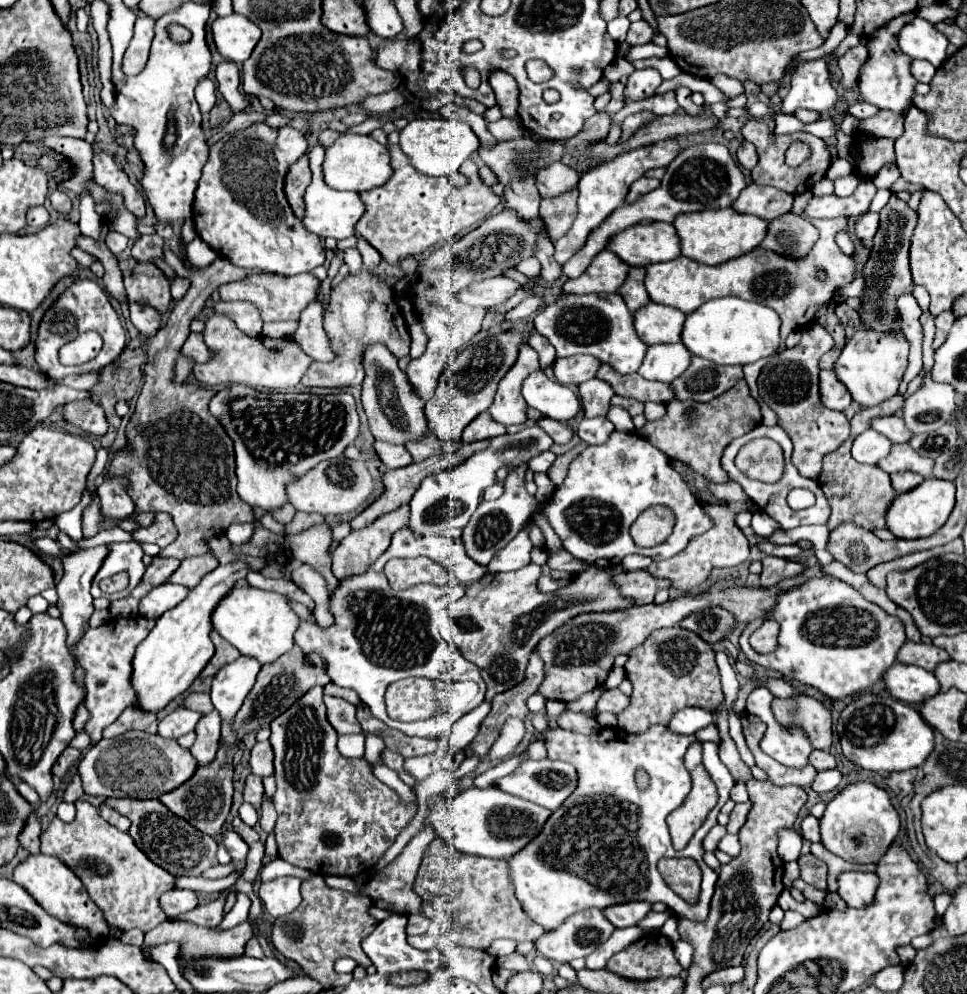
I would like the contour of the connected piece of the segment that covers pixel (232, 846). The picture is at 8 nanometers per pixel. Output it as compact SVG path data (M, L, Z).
M229 830L229 832L227 832L227 836L225 836L225 846L227 846L227 850L229 850L229 854L231 854L231 858L233 858L235 862L245 862L247 852L249 852L249 846L245 844L245 840L243 840L235 830Z

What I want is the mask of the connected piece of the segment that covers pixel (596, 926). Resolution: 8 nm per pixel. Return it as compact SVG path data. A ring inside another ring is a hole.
M589 908L585 912L577 912L573 916L569 916L569 920L565 920L565 924L561 924L561 928L553 930L553 932L545 932L541 938L537 938L535 948L551 962L555 964L567 964L573 958L587 958L591 952L595 952L595 948L599 948L615 930L615 926L605 918L605 914L601 910Z

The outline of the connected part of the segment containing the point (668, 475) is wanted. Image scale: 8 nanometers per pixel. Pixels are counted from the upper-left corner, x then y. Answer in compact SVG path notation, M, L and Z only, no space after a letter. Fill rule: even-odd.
M613 430L605 444L589 446L573 460L565 482L555 488L541 512L563 540L567 552L581 562L603 568L621 564L627 554L651 556L655 562L667 560L681 552L693 536L713 526L711 518L705 516L701 504L689 492L689 486L683 486L683 478L671 468L669 458L645 438L619 430ZM653 504L665 504L677 516L675 532L661 546L639 548L629 534L629 526Z

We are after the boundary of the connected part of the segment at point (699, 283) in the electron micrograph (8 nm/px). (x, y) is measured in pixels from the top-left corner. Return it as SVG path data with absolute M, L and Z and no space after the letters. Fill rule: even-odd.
M810 191L795 196L791 210L793 214L809 220L822 234L807 256L787 258L771 250L755 248L753 252L733 258L721 266L705 266L685 256L679 256L669 262L657 262L647 268L647 276L645 276L645 286L651 300L657 304L679 308L685 314L691 314L703 302L721 296L739 296L743 300L759 302L773 308L781 316L783 320L781 340L785 340L789 332L813 324L817 310L823 304L827 304L837 290L853 282L855 260L845 256L835 242L835 236L839 232L847 232L847 218L841 216L841 218L815 219L806 216L804 209L812 196ZM817 272L823 272L825 278L819 278Z

